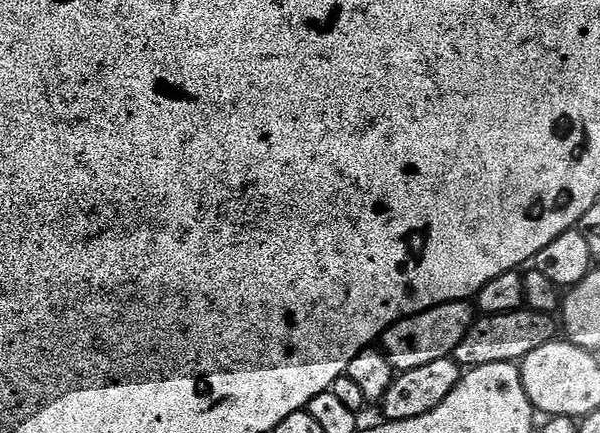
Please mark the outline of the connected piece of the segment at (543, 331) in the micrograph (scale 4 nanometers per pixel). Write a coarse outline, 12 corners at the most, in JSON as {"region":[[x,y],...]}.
{"region":[[554,315],[475,318],[452,357],[463,369],[518,363],[553,343]]}

